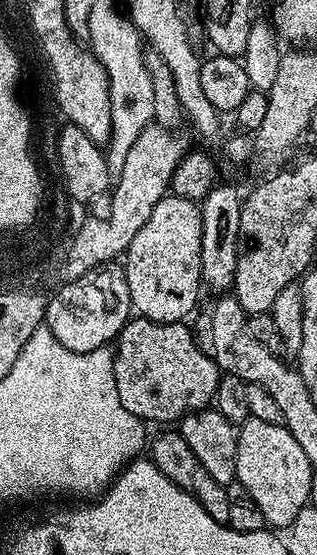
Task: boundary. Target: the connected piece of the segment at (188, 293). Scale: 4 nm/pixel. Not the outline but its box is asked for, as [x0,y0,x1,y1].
[123,193,203,322]

